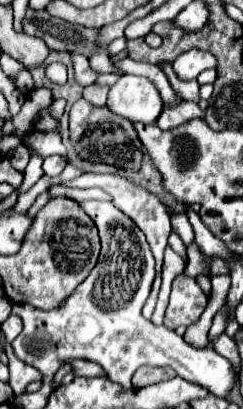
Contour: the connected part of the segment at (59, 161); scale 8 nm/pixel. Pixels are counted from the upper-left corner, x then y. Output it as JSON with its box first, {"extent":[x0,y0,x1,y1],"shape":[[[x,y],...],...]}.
{"extent":[43,156,65,176],"shape":[[[47,156],[45,160],[43,160],[43,172],[47,174],[47,176],[57,176],[57,174],[61,174],[61,170],[65,168],[65,158],[63,156]]]}

